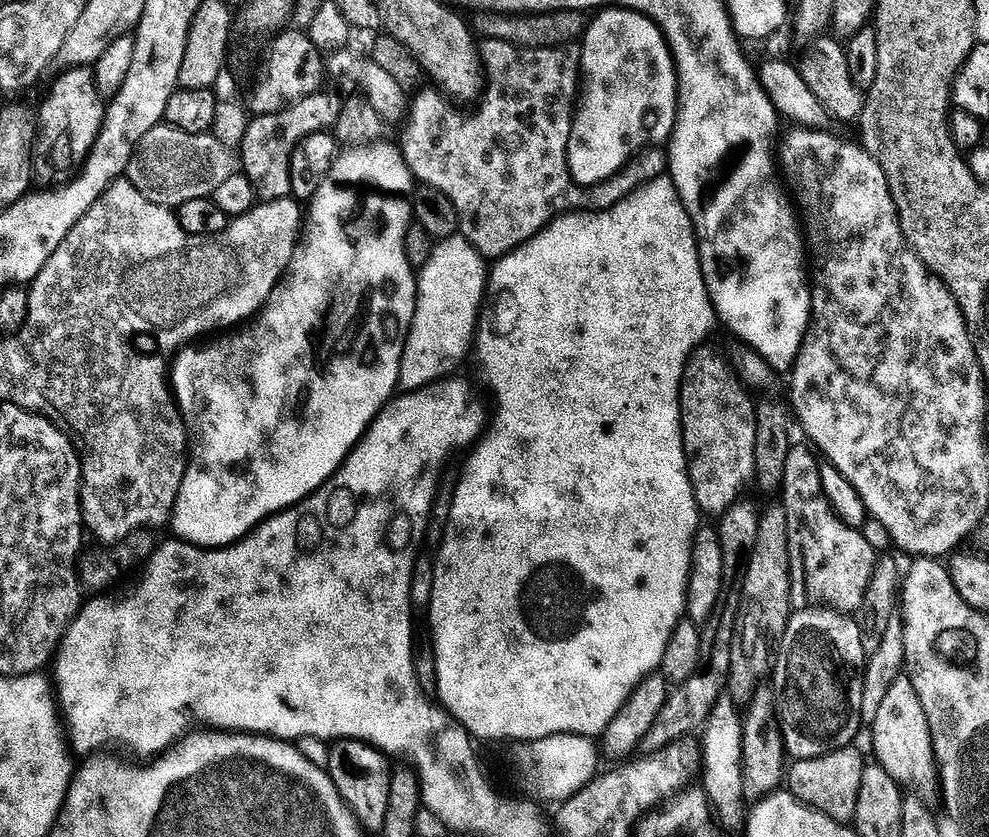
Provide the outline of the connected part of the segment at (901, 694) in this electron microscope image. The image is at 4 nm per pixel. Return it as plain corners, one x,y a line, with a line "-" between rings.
906,676
899,677
888,690
876,717
870,724
872,748
879,764
885,769
882,770
887,777
893,781
905,780
906,783
914,784
918,788
930,788
937,785
938,768
935,761
931,759
934,749
928,725
924,722
914,724
915,720
919,721
922,716
920,710
913,706
917,701
917,695
908,678

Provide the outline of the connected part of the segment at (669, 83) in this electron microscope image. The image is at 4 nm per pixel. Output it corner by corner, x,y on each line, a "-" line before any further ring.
619,6
605,7
603,10
597,11
591,17
588,29
583,34
582,45
578,52
578,63
580,65
580,75
582,77
582,91
578,96
578,107
575,109
572,118
572,133
570,134
570,142
568,143
568,172
572,175
573,185
591,186
593,184
603,184
605,180
611,180
616,173
624,167
628,161
641,151
645,146
653,143
652,136
660,136
671,133
674,128
674,121
678,116
678,103
676,104
676,92
678,96
678,68
674,63
674,52
670,47
665,35
660,28
649,16
642,12
633,12
630,8
622,8

